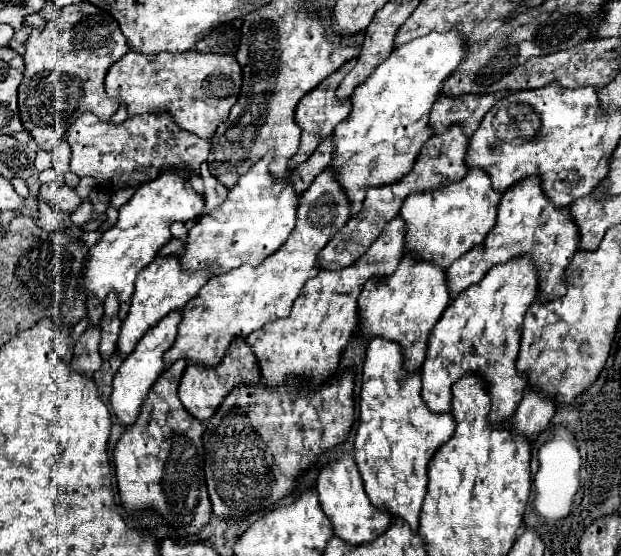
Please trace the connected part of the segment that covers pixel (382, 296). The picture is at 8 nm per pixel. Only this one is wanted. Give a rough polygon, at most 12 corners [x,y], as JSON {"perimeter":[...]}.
{"perimeter":[[408,251],[358,301],[360,329],[424,361],[450,301],[446,271]]}

